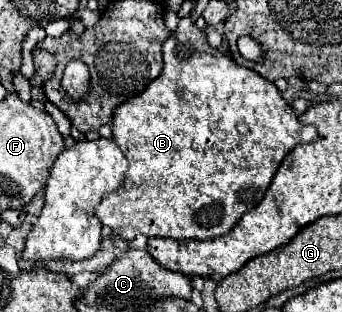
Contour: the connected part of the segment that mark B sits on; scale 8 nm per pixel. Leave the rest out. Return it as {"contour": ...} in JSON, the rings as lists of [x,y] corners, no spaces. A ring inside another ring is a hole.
{"contour":[[[189,16],[181,18],[177,30],[163,42],[163,70],[161,70],[161,74],[141,94],[133,96],[129,102],[123,102],[121,106],[117,106],[117,110],[113,112],[111,128],[113,128],[113,140],[117,142],[117,146],[121,148],[121,152],[125,154],[125,158],[129,162],[129,170],[125,172],[125,182],[115,192],[105,194],[105,198],[95,206],[95,216],[99,218],[99,222],[103,226],[109,226],[113,230],[113,234],[117,234],[123,240],[133,240],[137,232],[141,232],[145,236],[161,236],[161,238],[175,238],[175,240],[211,240],[211,238],[227,234],[245,212],[253,210],[261,202],[261,198],[263,198],[265,190],[269,188],[281,160],[297,144],[313,142],[317,138],[317,130],[313,126],[303,126],[299,122],[297,114],[281,98],[281,94],[273,82],[265,80],[263,76],[259,76],[257,72],[253,72],[245,66],[237,66],[229,56],[225,56],[217,48],[209,46],[205,32],[201,32],[197,28],[197,24],[193,24],[189,20]]]}

